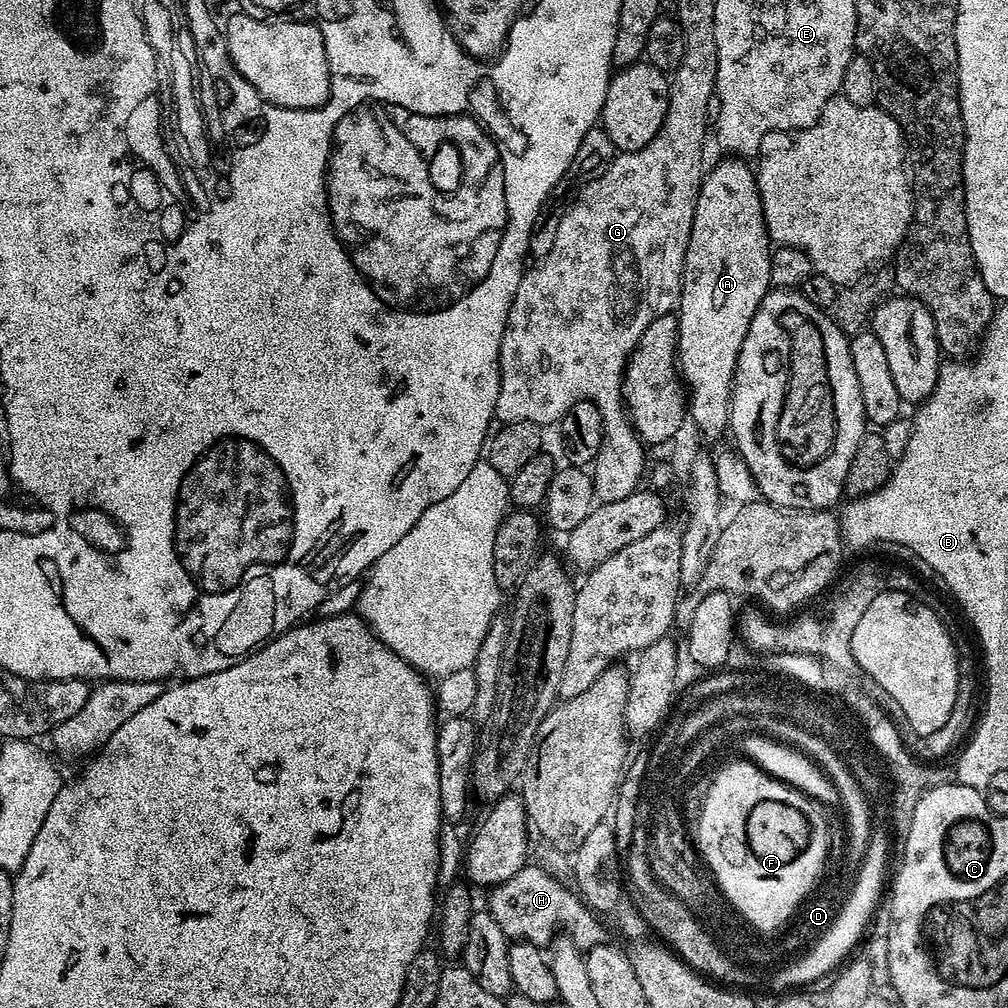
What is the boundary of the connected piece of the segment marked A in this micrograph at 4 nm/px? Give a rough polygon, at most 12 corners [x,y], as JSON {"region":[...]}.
{"region":[[705,171],[676,355],[690,420],[729,427],[732,379],[768,291],[756,172]]}

